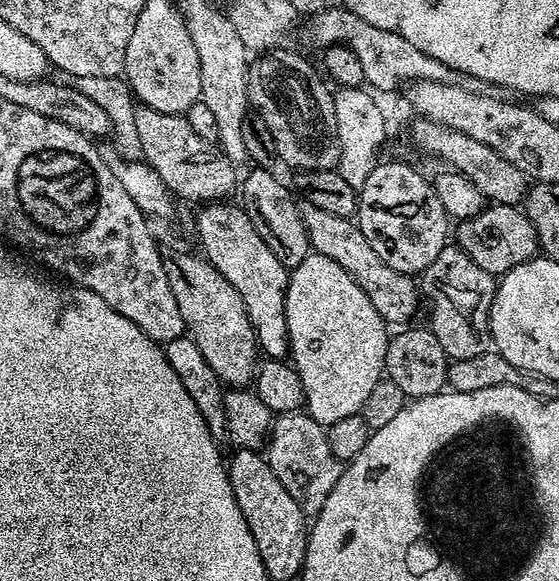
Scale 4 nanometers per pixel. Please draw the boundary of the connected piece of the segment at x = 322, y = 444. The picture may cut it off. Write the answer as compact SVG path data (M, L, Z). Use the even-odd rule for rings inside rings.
M305 412L280 414L273 419L270 436L264 447L264 457L266 463L272 468L272 472L276 472L280 484L284 484L284 488L288 488L288 496L292 496L292 500L296 500L296 504L300 504L300 508L307 516L318 514L320 508L324 508L324 500L328 500L332 488L336 488L336 480L340 480L344 469L344 463L334 455L332 448L328 448L326 427L321 426L316 420L312 420Z

